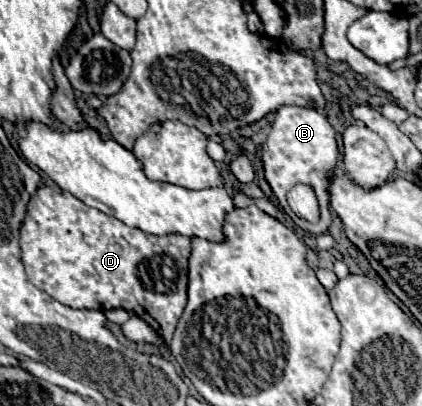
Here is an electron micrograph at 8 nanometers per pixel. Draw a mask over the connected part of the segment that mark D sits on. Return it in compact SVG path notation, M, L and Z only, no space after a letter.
M39 186L27 204L27 214L19 230L19 246L29 280L57 302L71 308L101 312L123 308L143 318L167 346L171 344L171 336L187 302L187 258L191 252L189 238L181 234L155 236L139 228L129 228L113 216L87 208L79 198L63 192L59 186Z

